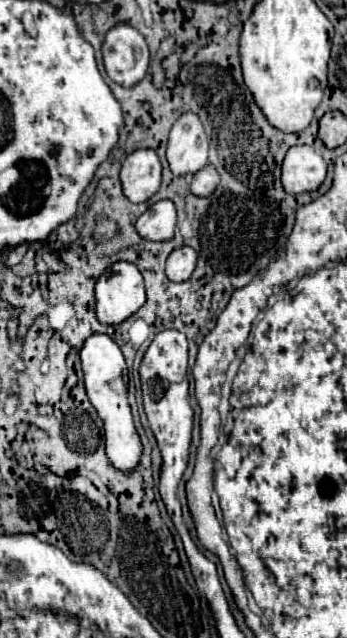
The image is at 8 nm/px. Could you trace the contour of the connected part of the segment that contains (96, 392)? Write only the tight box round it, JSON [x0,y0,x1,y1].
[80,335,142,473]

